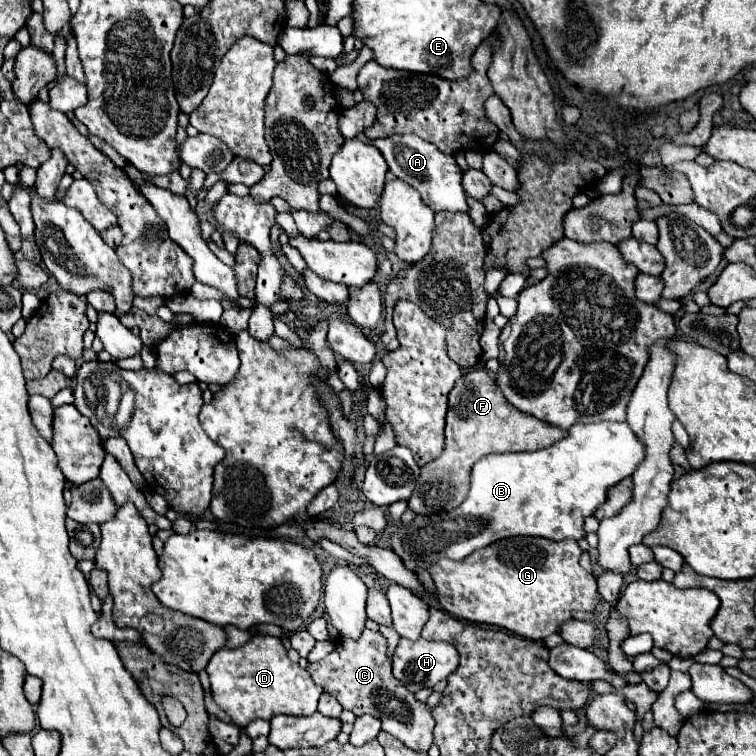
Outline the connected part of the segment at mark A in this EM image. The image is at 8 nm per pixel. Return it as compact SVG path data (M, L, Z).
M405 134L405 136L391 136L391 138L379 138L379 140L367 140L369 144L377 146L381 154L385 156L385 162L389 170L415 190L419 190L421 200L433 210L433 212L469 212L467 196L461 186L461 168L457 166L453 156L447 156L435 148L435 144L421 140L419 136Z

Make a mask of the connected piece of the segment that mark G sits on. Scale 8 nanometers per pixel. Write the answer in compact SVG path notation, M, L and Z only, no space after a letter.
M505 538L499 540L479 552L473 552L461 562L441 558L437 564L429 568L431 578L437 584L437 598L441 608L453 618L475 622L475 624L491 624L497 628L505 628L517 636L527 640L541 642L549 634L555 634L565 620L571 620L571 610L593 612L597 606L597 584L593 574L579 566L581 548L575 540L547 540L547 538Z

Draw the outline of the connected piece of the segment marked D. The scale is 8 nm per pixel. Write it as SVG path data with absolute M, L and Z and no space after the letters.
M255 634L239 648L221 648L215 652L209 660L207 674L211 680L213 700L241 728L255 718L271 720L277 714L313 714L317 710L319 696L323 694L323 688L311 680L309 672L289 660L281 640L265 634Z

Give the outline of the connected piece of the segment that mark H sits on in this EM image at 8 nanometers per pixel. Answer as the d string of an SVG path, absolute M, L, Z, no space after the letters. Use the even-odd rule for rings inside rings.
M401 638L393 656L393 676L409 690L409 692L417 692L421 688L431 688L437 682L445 680L449 674L455 672L455 668L459 666L459 654L457 650L447 644L447 642L431 642L425 638L419 640L405 640Z

